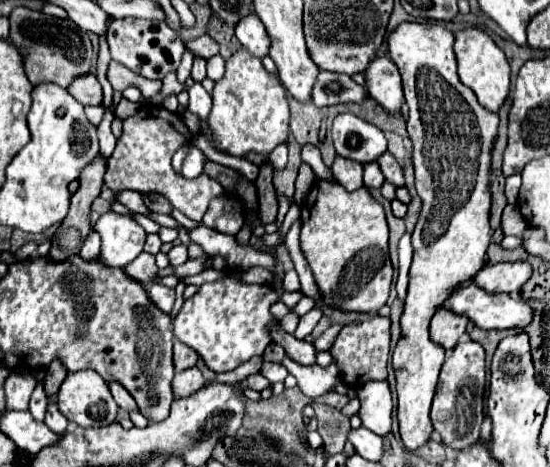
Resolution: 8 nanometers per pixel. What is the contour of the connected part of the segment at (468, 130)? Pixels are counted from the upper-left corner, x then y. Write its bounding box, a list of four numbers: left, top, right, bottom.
[389,24,499,450]

